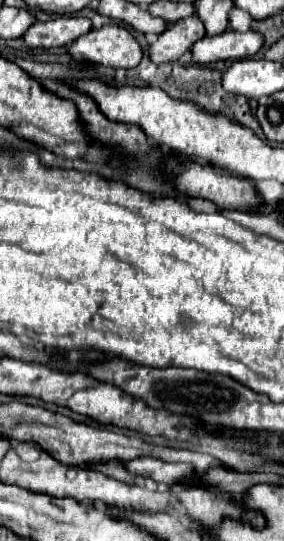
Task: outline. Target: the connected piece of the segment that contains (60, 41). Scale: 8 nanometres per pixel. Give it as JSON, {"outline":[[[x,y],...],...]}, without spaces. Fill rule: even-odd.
{"outline":[[[56,17],[46,23],[36,21],[22,37],[28,47],[64,47],[92,29],[92,21],[84,17]]]}

